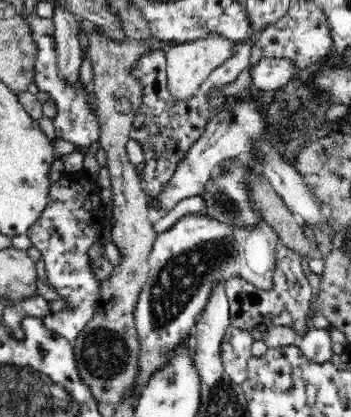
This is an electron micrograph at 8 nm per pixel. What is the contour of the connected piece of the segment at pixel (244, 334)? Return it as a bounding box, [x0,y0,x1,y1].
[220,325,254,385]

